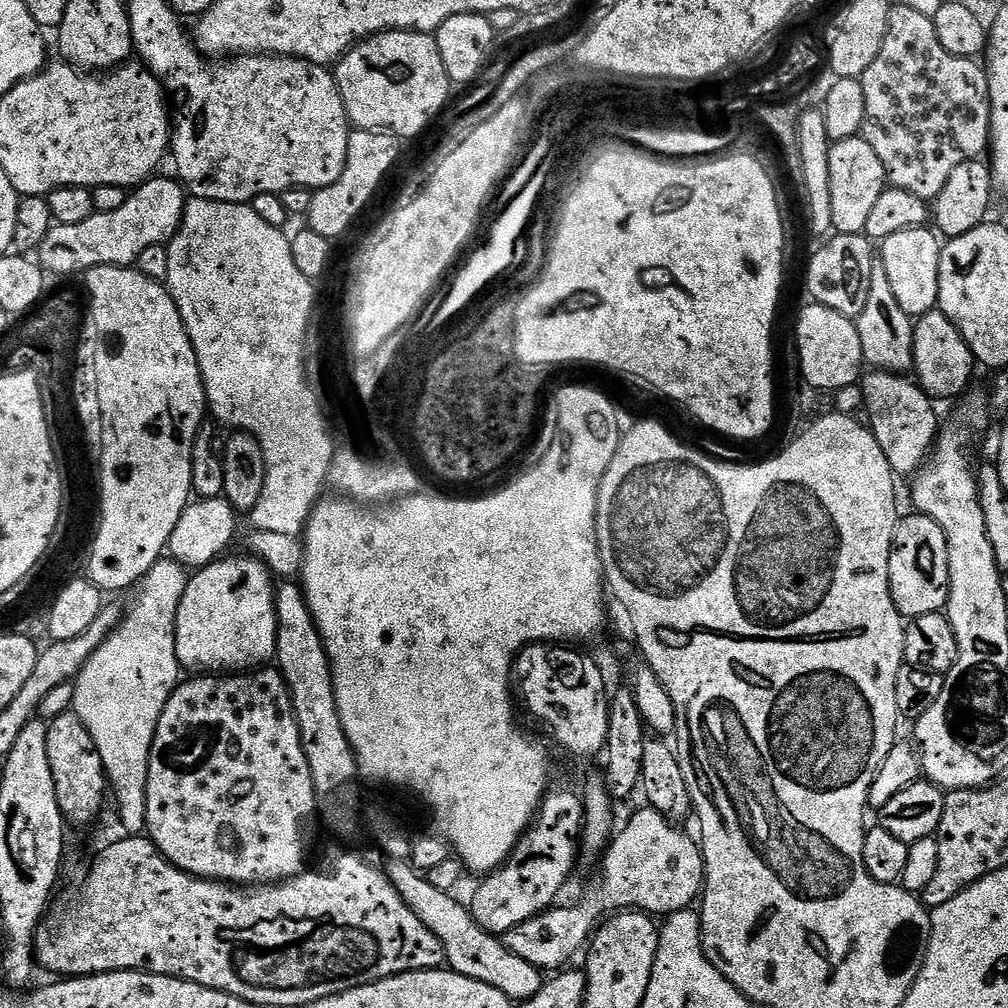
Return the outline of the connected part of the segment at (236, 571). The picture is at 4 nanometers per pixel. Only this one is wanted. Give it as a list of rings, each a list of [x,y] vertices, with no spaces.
[[[236,554],[236,562],[228,558],[228,564],[220,568],[211,562],[193,573],[175,620],[175,653],[178,654],[181,667],[212,672],[246,672],[269,663],[275,657],[277,648],[275,589],[274,576],[267,565],[246,554]]]

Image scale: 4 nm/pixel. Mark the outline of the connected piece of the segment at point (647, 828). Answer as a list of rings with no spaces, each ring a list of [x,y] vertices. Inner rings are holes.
[[[641,806],[625,822],[624,829],[611,837],[602,853],[600,876],[593,878],[584,897],[569,908],[553,906],[542,915],[522,922],[512,932],[504,933],[504,945],[535,968],[560,970],[580,947],[581,951],[589,943],[601,921],[621,910],[667,918],[674,912],[691,909],[704,891],[704,854],[701,845],[680,828],[683,827],[666,819],[658,810]]]

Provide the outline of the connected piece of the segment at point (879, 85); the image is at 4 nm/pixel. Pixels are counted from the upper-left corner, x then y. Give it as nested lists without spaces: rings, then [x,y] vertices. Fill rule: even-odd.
[[[899,2],[893,3],[882,50],[878,50],[878,58],[874,58],[864,75],[859,77],[866,94],[862,135],[870,142],[874,154],[878,154],[891,187],[910,190],[910,194],[934,202],[956,167],[967,160],[981,159],[989,151],[990,86],[987,71],[976,63],[975,59],[950,54],[946,46],[938,42],[938,30],[934,30],[931,16],[910,10],[910,6],[902,6]]]

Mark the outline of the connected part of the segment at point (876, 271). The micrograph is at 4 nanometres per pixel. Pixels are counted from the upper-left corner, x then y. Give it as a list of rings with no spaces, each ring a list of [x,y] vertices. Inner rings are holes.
[[[879,260],[871,267],[870,295],[866,307],[856,318],[865,363],[873,369],[906,374],[913,369],[913,319],[902,310],[890,287],[885,264]]]

